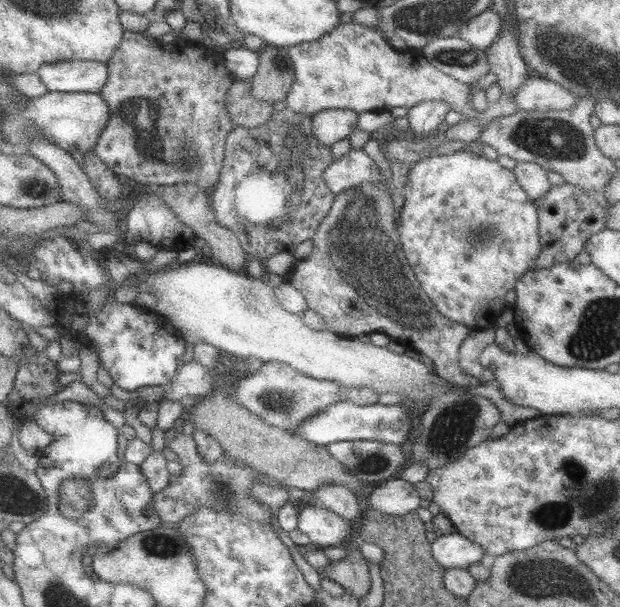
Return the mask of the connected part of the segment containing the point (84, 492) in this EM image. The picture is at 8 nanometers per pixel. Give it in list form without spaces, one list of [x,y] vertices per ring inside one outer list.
[[[65,481],[60,490],[60,511],[69,518],[82,518],[93,502],[94,486],[91,481]]]

